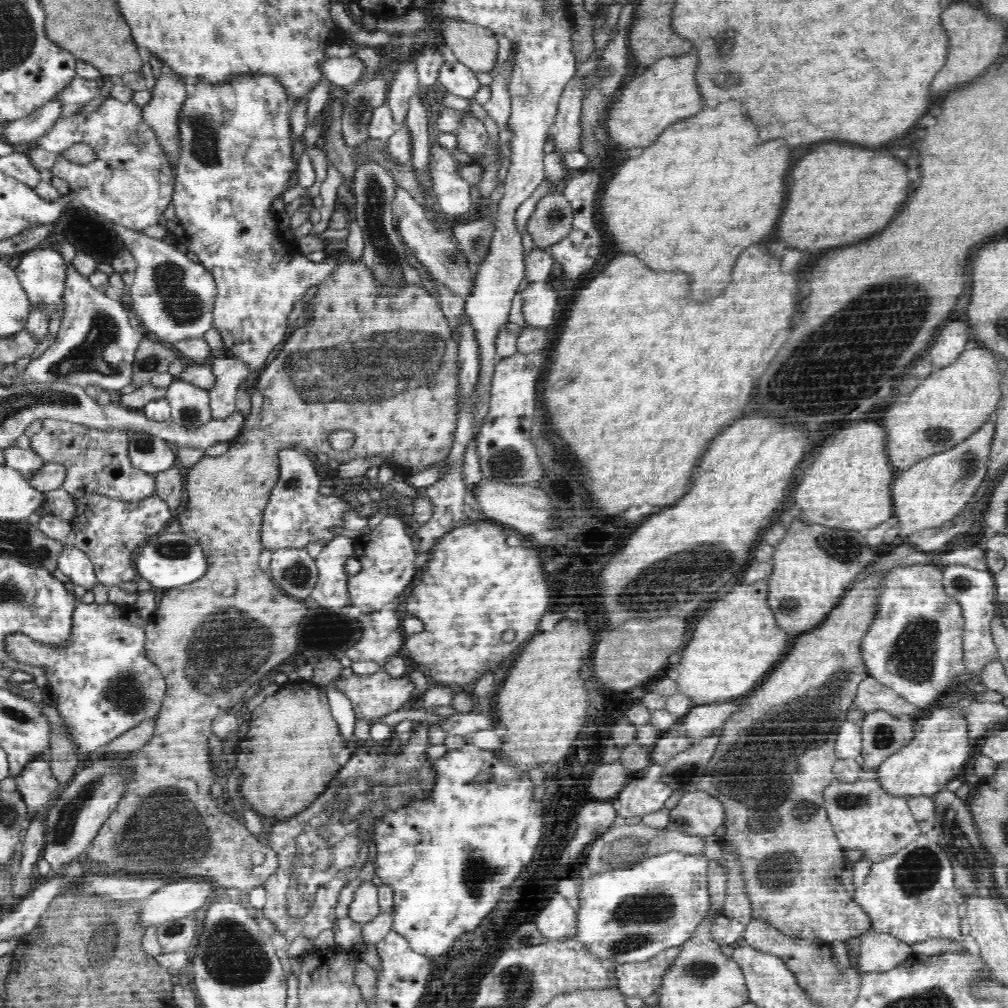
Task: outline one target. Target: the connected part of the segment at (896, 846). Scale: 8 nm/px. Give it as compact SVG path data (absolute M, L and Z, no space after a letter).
M834 779L824 790L824 806L840 846L852 858L867 855L870 862L880 862L923 834L912 816L907 798L889 796L876 780L840 783Z

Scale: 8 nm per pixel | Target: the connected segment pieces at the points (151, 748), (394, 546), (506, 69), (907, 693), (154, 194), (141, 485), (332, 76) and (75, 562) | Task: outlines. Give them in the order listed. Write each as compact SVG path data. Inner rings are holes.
M342 260L332 272L319 284L318 294L310 301L312 304L312 314L304 326L297 328L286 342L280 346L278 356L265 365L264 372L258 376L256 389L262 393L264 406L262 406L262 422L256 430L244 432L232 448L221 456L205 456L197 462L186 476L186 492L188 500L186 508L178 515L180 530L184 534L192 535L200 542L203 550L207 555L207 573L202 578L188 583L188 586L179 586L168 589L160 600L158 607L155 608L149 623L146 626L145 635L145 657L149 659L161 671L166 682L166 692L159 716L155 721L155 729L149 743L137 751L132 751L126 756L130 758L132 767L135 768L135 780L131 786L124 792L119 804L116 805L114 812L108 817L106 822L100 827L98 834L93 838L87 851L82 856L84 862L89 865L102 865L103 874L118 874L120 870L126 870L128 874L162 874L172 880L180 878L190 878L190 876L204 876L210 879L214 884L232 890L236 894L240 891L251 891L257 886L263 886L268 880L268 876L277 868L277 854L264 842L254 838L245 828L236 820L228 815L222 801L214 799L210 793L210 788L214 784L214 774L212 773L212 764L209 761L208 738L212 734L212 721L224 711L236 710L245 699L245 693L250 686L258 685L263 679L270 680L271 684L275 683L276 676L279 674L274 668L281 663L287 663L293 667L300 668L296 665L296 630L300 626L302 616L306 616L308 608L303 599L292 598L286 595L275 583L270 580L270 576L264 572L264 569L258 565L258 558L263 549L261 545L261 528L263 524L263 512L268 504L274 485L278 482L280 467L277 465L276 458L284 449L298 448L302 451L310 450L314 453L322 452L328 455L333 464L350 462L356 458L368 458L376 454L384 454L389 460L396 473L403 470L403 474L418 474L438 462L445 460L450 454L453 440L455 438L457 420L459 417L458 408L458 352L459 346L454 337L450 323L446 319L444 311L441 309L438 299L434 298L423 286L381 286L378 279L372 275L372 271L360 261ZM338 430L349 430L356 435L353 445L344 451L334 451L328 443L329 435ZM258 852L258 856L264 856L264 870L260 872L260 878L252 878L248 870L252 870L252 856Z
M388 513L385 518L370 533L353 539L353 556L361 562L362 568L358 574L347 578L347 589L351 604L357 606L362 613L377 611L384 606L393 605L408 586L411 586L416 576L416 551L412 544L412 535L404 527L402 518L397 514Z
M512 46L510 55L506 58L506 62L502 64L502 68L500 68L500 74L496 74L496 78L494 78L490 84L490 98L482 105L482 108L486 110L486 114L496 122L499 130L502 130L502 128L506 126L511 113L511 102L507 82L512 72L513 60L515 59L513 58L514 53Z
M922 563L891 570L886 588L882 590L878 601L878 614L863 640L863 658L867 664L868 676L890 687L925 714L925 709L938 704L946 696L946 690L957 683L959 675L964 671L964 628L960 605L945 592L942 572L936 568L936 564L926 566Z
M110 97L96 112L88 116L70 116L66 120L58 120L36 140L37 146L50 151L56 156L54 167L49 174L66 181L70 185L70 194L75 194L84 207L98 212L98 215L106 216L106 220L114 220L114 224L120 224L125 228L141 231L153 225L158 225L166 207L171 204L175 192L175 179L172 176L172 164L162 153L154 131L143 121L142 106L131 100L124 104L123 100ZM78 143L86 143L98 155L98 160L80 166L66 158L64 153L70 146Z
M48 418L43 421L40 432L29 440L30 448L42 457L44 463L55 462L66 467L66 478L61 487L70 493L75 502L82 500L88 494L101 494L124 502L136 502L136 500L155 495L155 475L134 468L132 465L128 452L129 435L129 432L118 427L102 429L84 426L83 423Z
M350 56L350 58L325 57L319 69L323 78L329 80L332 85L346 88L361 80L365 66L356 56Z
M65 544L62 554L58 556L58 570L61 574L68 576L72 584L81 586L87 591L92 590L98 582L94 566L88 555L77 548L65 546Z

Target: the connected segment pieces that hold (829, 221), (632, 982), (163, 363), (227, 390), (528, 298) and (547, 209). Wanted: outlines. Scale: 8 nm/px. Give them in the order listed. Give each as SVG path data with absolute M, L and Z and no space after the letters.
M826 144L806 154L792 170L788 198L776 240L794 250L820 250L854 244L882 230L902 210L910 182L906 168L886 150L854 148L848 144Z
M672 946L660 952L658 956L644 960L644 962L630 962L616 966L617 987L628 998L636 996L646 999L657 991L661 985L662 975L674 962L675 956L679 953L679 946Z
M146 335L140 341L135 354L131 382L139 387L150 383L153 375L169 372L170 363L178 358L181 358L179 352L170 344Z
M226 352L216 356L210 367L216 377L215 385L207 390L210 394L212 419L230 417L238 411L236 394L240 383L250 373L248 365Z
M545 281L529 284L522 293L523 316L529 328L546 329L556 312L556 290Z
M560 192L548 193L535 206L525 230L529 232L534 247L549 250L549 247L573 229L573 210L570 201Z

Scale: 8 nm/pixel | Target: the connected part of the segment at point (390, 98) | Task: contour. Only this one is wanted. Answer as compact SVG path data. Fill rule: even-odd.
M406 62L406 64L398 65L397 71L392 74L386 102L398 127L404 124L411 98L416 92L419 92L419 87L416 63Z

